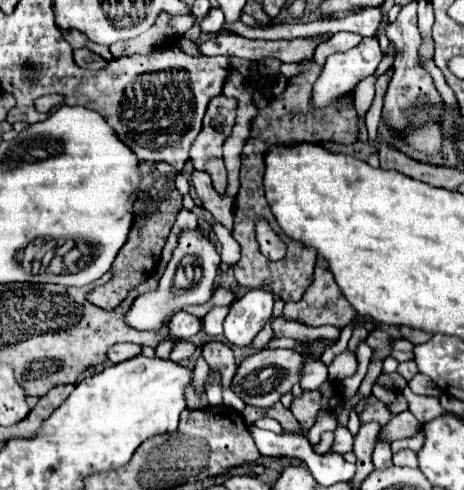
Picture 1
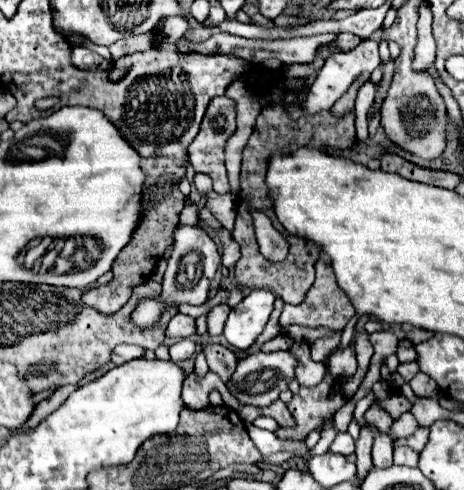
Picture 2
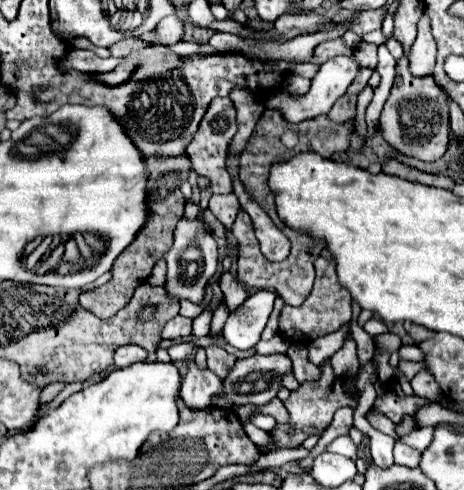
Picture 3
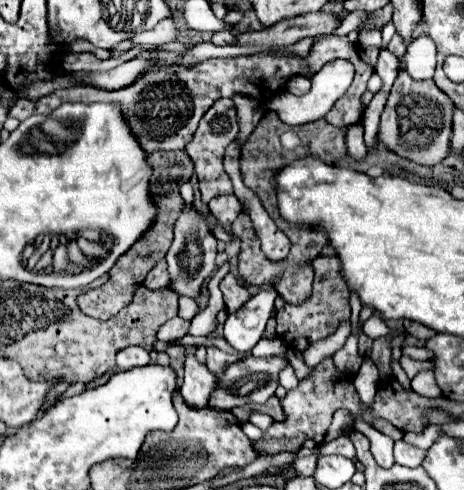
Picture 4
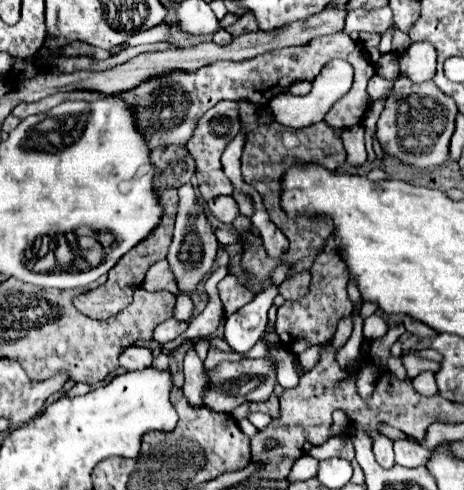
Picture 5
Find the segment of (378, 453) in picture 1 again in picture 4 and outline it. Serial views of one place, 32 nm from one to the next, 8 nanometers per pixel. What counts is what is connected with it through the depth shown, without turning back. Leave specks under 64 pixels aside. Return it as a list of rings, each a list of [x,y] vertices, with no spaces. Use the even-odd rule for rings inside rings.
[[[356,418],[354,420],[354,428],[364,428],[364,436],[370,440],[370,452],[376,460],[378,466],[382,468],[390,468],[394,464],[394,456],[392,456],[392,446],[394,440],[390,436],[384,436],[382,432],[374,430],[366,420]]]

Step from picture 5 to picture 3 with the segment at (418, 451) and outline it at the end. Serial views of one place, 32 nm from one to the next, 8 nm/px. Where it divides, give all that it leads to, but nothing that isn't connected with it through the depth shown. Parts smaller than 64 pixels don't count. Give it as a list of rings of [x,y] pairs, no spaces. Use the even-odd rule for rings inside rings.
[[[396,442],[396,446],[394,446],[394,462],[396,464],[404,464],[404,466],[418,466],[418,452],[414,450],[414,448],[410,448],[410,446],[406,446],[406,444],[402,444],[402,442]]]

